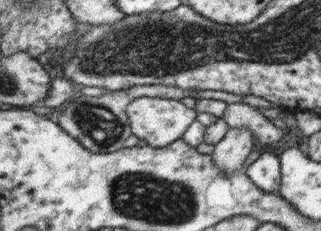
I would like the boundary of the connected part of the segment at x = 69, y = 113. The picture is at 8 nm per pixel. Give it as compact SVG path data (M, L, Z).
M152 84L146 86L132 86L131 88L116 91L116 94L104 94L102 96L83 96L78 94L74 99L68 101L61 109L57 124L63 132L72 136L80 142L84 148L95 153L109 153L124 147L126 140L131 136L131 127L128 125L126 110L127 107L138 98L151 97L156 99L175 99L180 101L185 97L205 100L222 100L226 104L243 103L241 95L232 93L204 90L193 94L188 90L165 86L162 84Z

